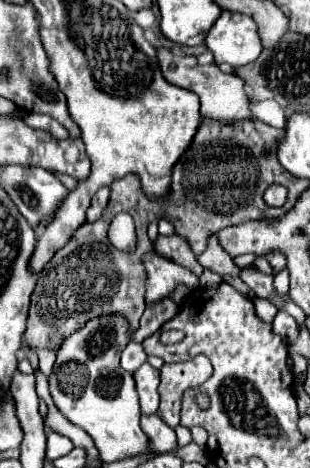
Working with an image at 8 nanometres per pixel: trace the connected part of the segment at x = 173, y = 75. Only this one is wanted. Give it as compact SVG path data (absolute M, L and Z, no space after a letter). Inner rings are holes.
M165 47L157 49L157 59L159 59L161 73L169 83L173 83L177 87L183 87L183 89L189 89L189 91L199 95L201 115L203 117L217 119L217 121L221 121L225 125L245 121L245 119L253 119L253 113L249 109L249 97L247 97L247 93L243 89L245 83L235 73L223 73L215 63L199 65L197 57L193 57L193 55L173 55Z

